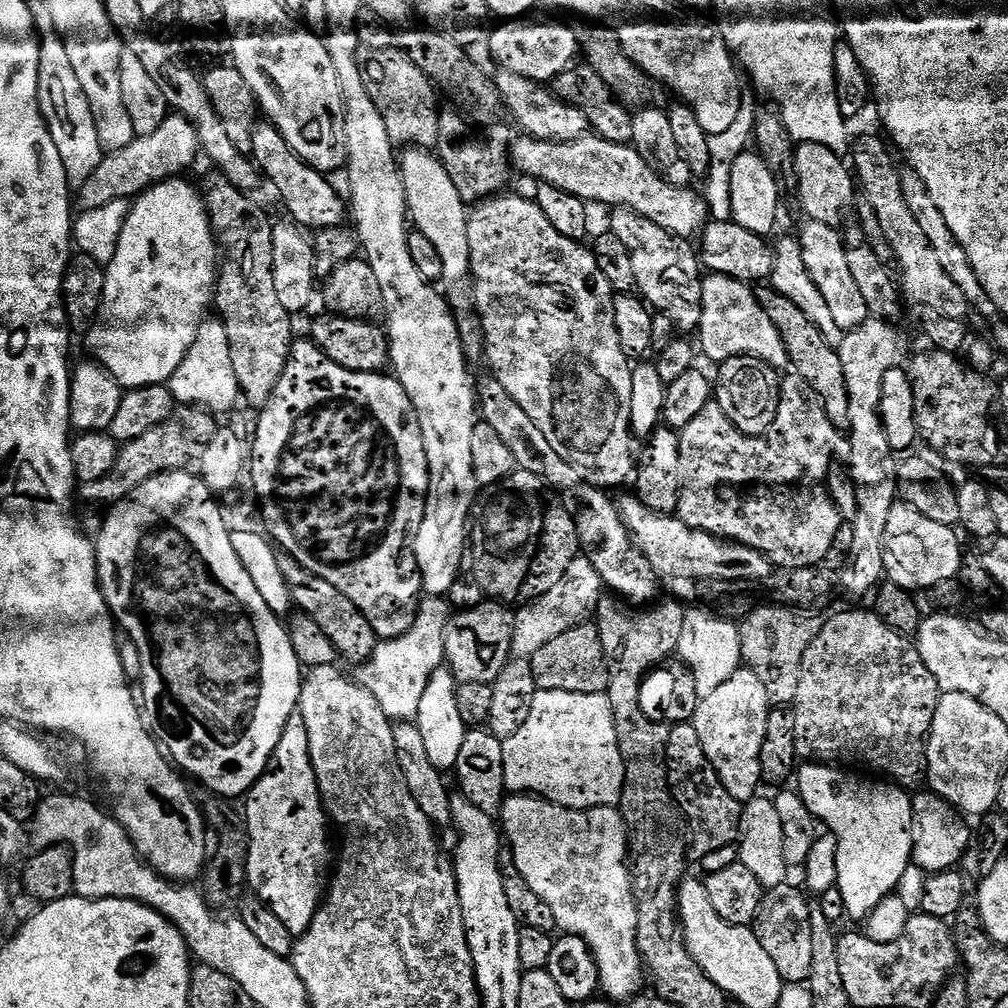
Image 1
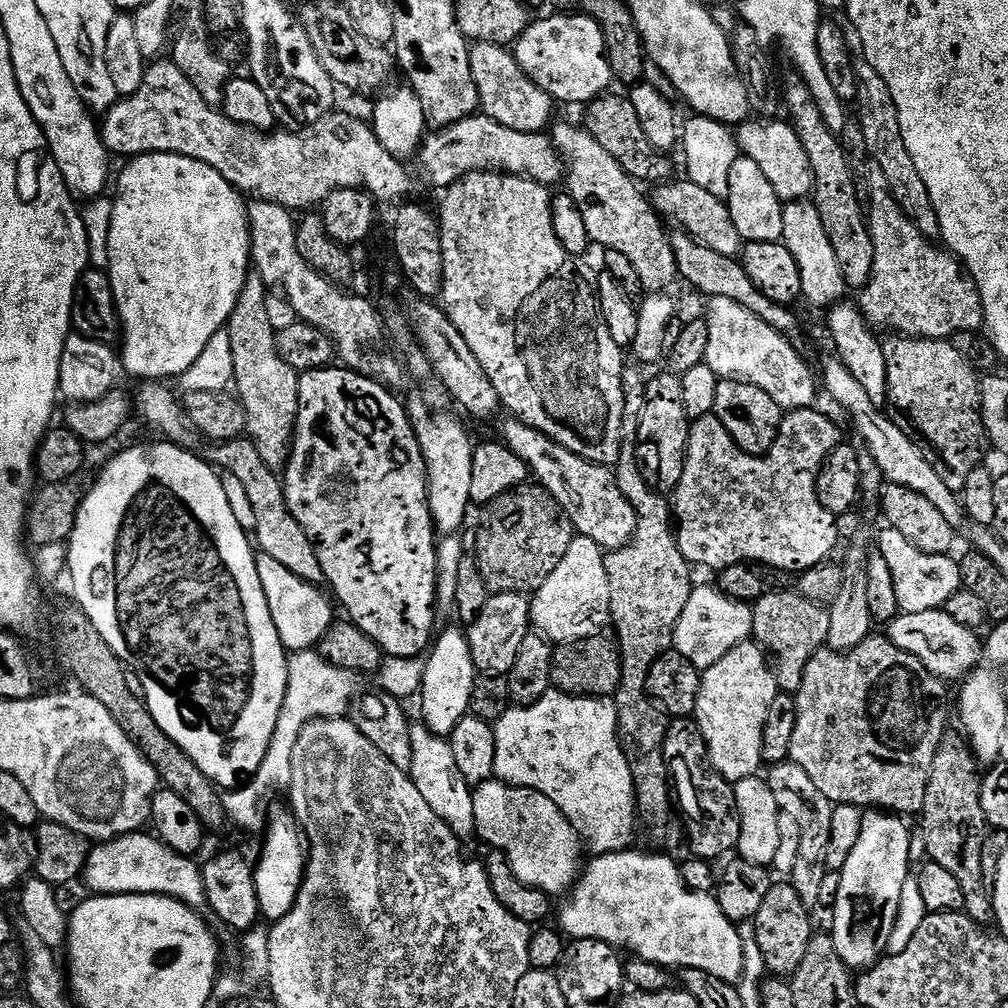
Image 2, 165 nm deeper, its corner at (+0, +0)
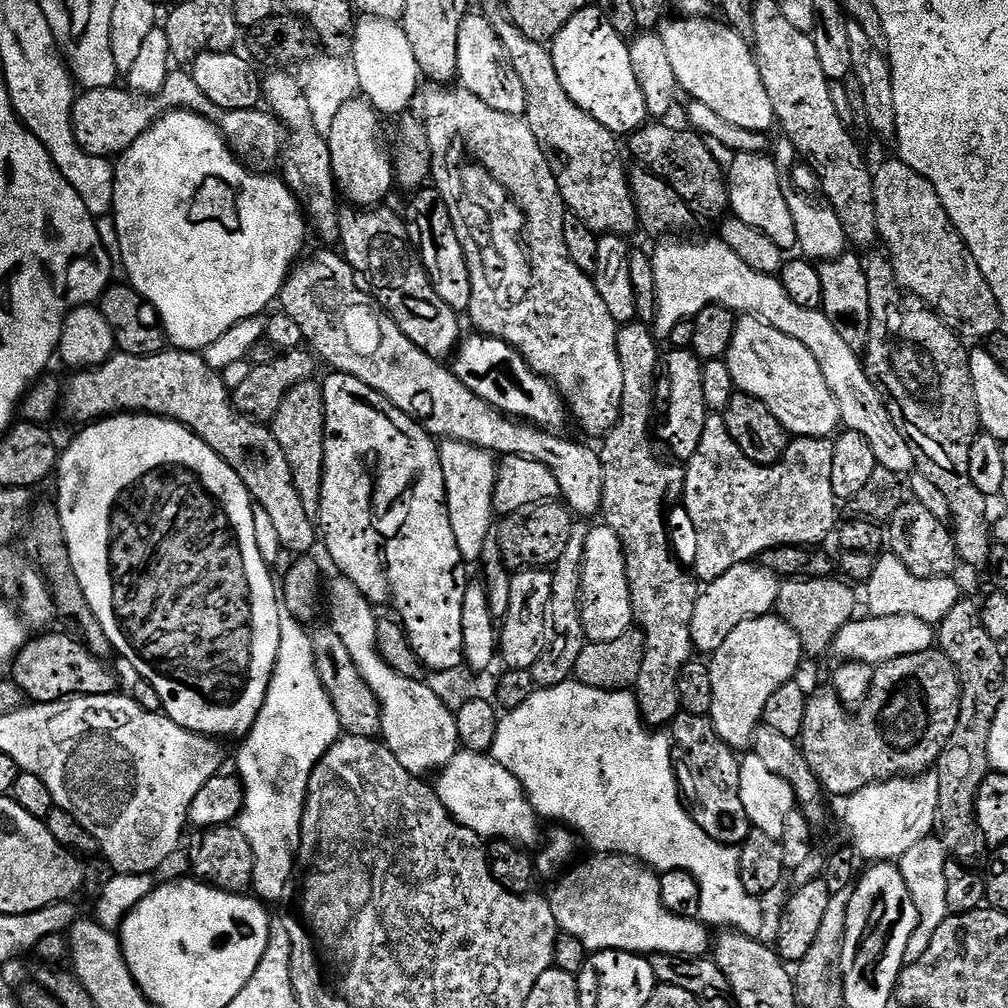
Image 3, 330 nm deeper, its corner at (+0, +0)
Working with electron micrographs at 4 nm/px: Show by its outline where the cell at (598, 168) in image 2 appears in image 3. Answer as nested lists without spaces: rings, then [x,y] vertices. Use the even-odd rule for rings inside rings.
[[[503,11],[491,13],[490,19],[506,50],[514,74],[518,74],[518,78],[522,78],[522,86],[526,90],[524,116],[530,130],[534,130],[534,138],[538,138],[538,146],[542,146],[542,150],[550,162],[552,173],[558,182],[558,190],[564,199],[565,209],[571,215],[582,218],[582,222],[586,222],[586,226],[590,226],[590,230],[594,230],[598,234],[627,237],[628,232],[637,231],[636,207],[628,185],[628,172],[626,167],[624,168],[625,157],[622,152],[622,157],[620,157],[620,152],[616,149],[617,137],[610,130],[606,130],[606,126],[599,124],[589,112],[583,112],[572,101],[570,94],[566,94],[566,90],[562,90],[562,82],[558,82],[558,72],[554,70],[552,53],[545,45],[526,38],[526,34],[522,34],[522,30],[518,30],[518,26],[514,26]]]

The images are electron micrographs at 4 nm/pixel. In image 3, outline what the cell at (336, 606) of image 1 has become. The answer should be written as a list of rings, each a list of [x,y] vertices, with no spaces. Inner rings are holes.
[[[165,350],[149,356],[135,356],[117,351],[106,362],[94,368],[81,368],[71,373],[69,380],[62,384],[59,419],[75,426],[87,426],[95,421],[121,414],[147,414],[165,416],[167,420],[186,426],[195,436],[202,438],[214,454],[218,454],[242,478],[246,490],[253,501],[274,522],[278,534],[278,542],[285,553],[308,554],[318,544],[318,528],[313,517],[306,514],[306,506],[302,506],[302,498],[298,498],[298,490],[294,490],[294,478],[290,474],[290,462],[286,462],[286,454],[282,454],[282,446],[274,438],[271,427],[259,420],[251,420],[242,416],[232,404],[232,392],[224,385],[219,371],[211,363],[203,360],[200,352],[183,350]]]

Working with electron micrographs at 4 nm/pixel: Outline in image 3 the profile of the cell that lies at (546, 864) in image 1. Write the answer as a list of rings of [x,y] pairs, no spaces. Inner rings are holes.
[[[457,751],[456,757],[440,769],[434,780],[434,787],[442,806],[446,806],[448,813],[474,835],[481,838],[493,836],[496,840],[509,840],[512,844],[541,843],[542,820],[528,800],[522,782],[518,782],[518,778],[514,778],[514,774],[510,774],[510,770],[492,759],[491,755]]]

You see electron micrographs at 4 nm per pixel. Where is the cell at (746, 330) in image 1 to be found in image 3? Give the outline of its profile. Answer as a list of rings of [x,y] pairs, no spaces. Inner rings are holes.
[[[741,315],[726,359],[737,389],[761,400],[793,437],[828,438],[841,427],[838,402],[830,386],[826,386],[818,362],[814,362],[814,354],[802,342],[790,338],[790,334],[774,330],[774,326],[757,316]]]

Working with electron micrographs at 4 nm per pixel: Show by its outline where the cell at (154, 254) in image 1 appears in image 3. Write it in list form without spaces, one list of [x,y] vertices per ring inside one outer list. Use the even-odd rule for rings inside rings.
[[[173,110],[165,112],[155,124],[149,126],[140,137],[131,144],[119,157],[115,165],[114,202],[111,215],[116,222],[118,234],[118,257],[124,263],[127,283],[156,311],[159,323],[162,325],[167,343],[173,349],[185,352],[200,352],[211,344],[216,344],[235,324],[256,316],[259,312],[267,313],[271,304],[277,303],[280,291],[288,280],[290,269],[301,259],[300,251],[304,248],[304,228],[306,232],[306,217],[287,184],[279,175],[261,174],[249,170],[237,160],[231,148],[225,144],[223,136],[215,125],[209,123],[204,116],[196,112],[181,112]]]

